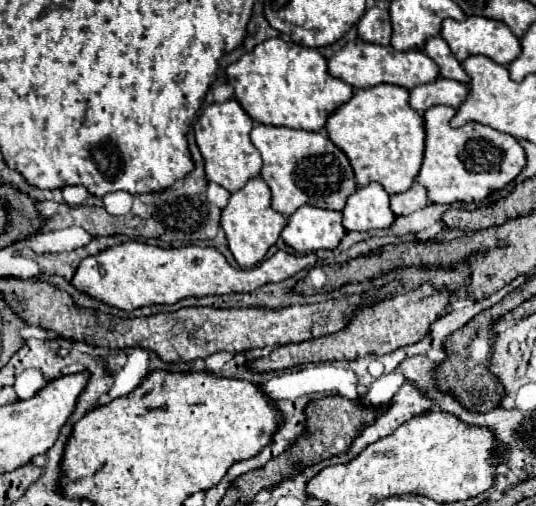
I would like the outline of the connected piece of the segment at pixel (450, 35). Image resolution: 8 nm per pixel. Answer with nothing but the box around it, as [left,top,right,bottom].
[440,16,518,66]

